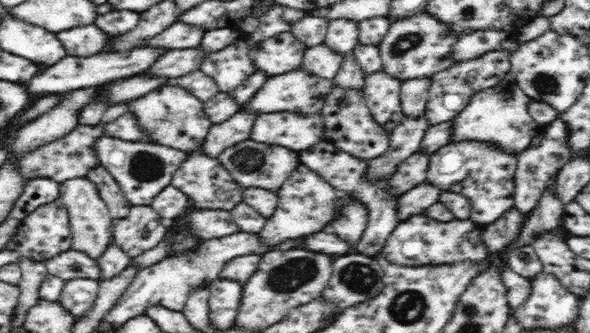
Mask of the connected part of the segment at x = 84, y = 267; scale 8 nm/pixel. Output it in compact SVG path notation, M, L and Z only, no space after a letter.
M68 250L43 262L47 274L62 278L64 281L73 279L98 280L101 271L98 261L84 252Z

